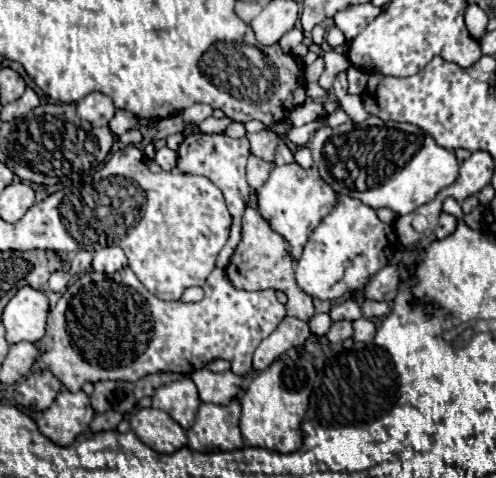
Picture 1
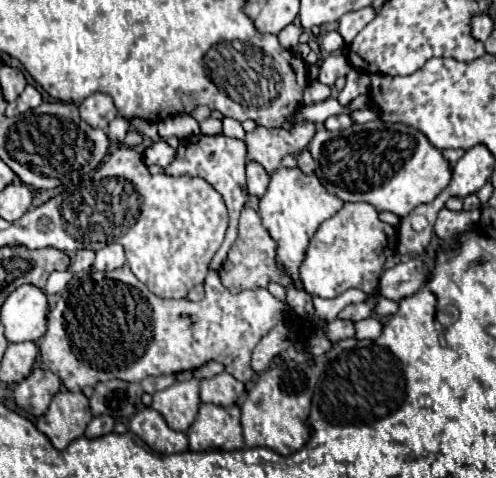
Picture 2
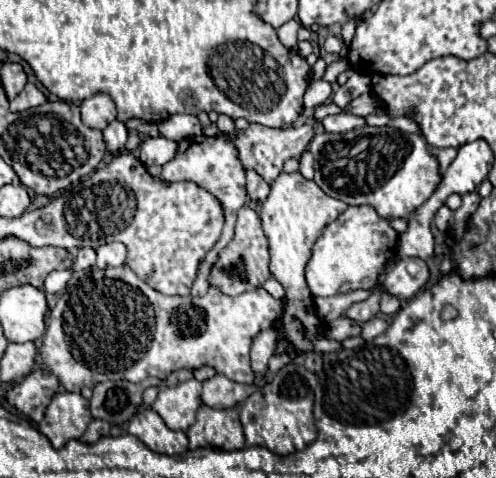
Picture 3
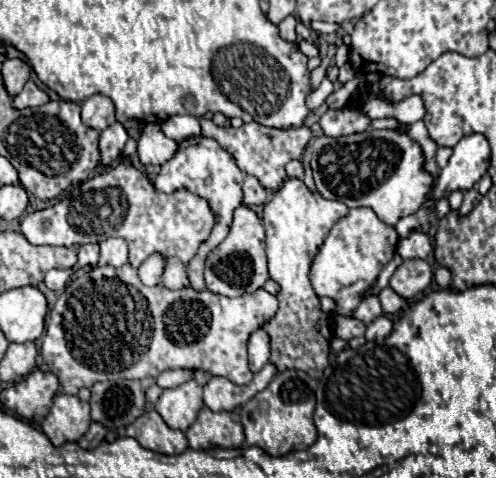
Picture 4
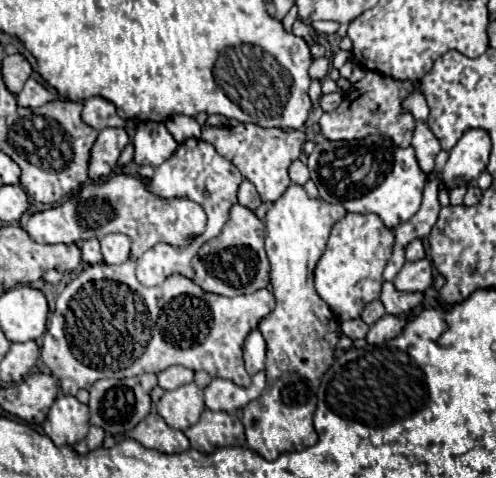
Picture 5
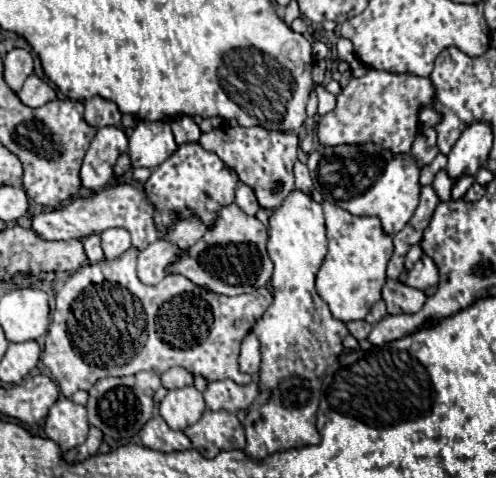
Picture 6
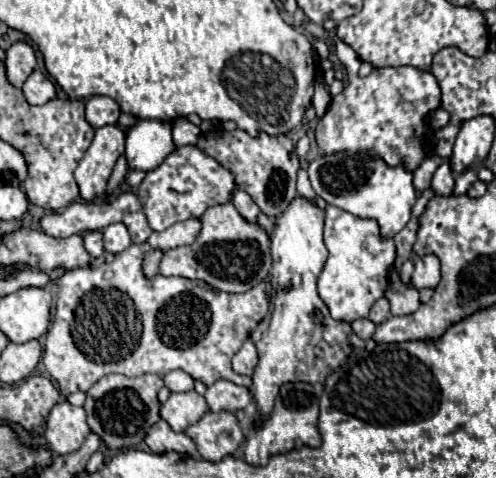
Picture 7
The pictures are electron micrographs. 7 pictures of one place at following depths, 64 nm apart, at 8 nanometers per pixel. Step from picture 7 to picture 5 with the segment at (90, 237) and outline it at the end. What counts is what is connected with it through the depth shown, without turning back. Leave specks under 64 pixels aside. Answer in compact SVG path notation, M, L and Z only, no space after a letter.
M86 240L80 244L82 246L82 256L88 264L96 264L102 262L102 254L100 254L100 244L98 240Z

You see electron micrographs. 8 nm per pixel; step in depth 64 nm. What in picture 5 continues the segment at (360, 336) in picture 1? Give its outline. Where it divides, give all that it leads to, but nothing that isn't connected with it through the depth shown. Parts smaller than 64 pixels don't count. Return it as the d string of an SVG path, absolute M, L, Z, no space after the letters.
M386 314L376 324L370 326L366 342L368 344L382 344L386 340L392 340L392 338L396 338L402 332L402 328L404 328L406 322L408 322L406 318L398 318L398 316Z

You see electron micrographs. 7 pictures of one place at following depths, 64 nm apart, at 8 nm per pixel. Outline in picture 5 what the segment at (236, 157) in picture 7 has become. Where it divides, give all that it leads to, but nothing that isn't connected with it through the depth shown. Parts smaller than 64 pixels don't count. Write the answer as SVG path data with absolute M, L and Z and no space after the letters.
M238 124L236 128L216 128L202 126L202 140L210 142L228 162L232 162L240 174L256 186L262 202L276 202L292 184L288 176L288 166L300 156L302 146L306 142L304 132L300 130L280 130L280 128L262 128L258 124Z

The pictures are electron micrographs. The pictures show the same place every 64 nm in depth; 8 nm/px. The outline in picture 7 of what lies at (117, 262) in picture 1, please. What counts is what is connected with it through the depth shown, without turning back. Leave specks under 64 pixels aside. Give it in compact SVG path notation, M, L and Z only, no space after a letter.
M120 222L110 224L108 228L104 228L104 250L110 254L120 254L122 250L126 250L130 246L130 234L128 228Z

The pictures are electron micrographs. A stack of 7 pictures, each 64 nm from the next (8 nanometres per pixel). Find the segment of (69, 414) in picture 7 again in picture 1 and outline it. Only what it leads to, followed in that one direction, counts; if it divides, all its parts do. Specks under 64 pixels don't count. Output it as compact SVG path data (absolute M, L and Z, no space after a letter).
M62 390L48 410L36 414L36 424L54 444L70 446L78 434L88 430L92 418L94 410L84 392Z

